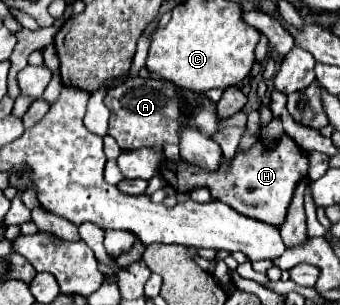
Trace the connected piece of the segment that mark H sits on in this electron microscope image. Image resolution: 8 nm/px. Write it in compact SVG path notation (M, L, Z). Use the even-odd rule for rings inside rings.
M283 135L269 147L259 139L249 151L237 151L231 161L223 157L217 171L205 171L183 159L175 161L165 159L159 165L159 175L177 193L191 193L197 187L207 187L213 199L223 201L237 213L279 227L283 223L283 217L287 215L287 205L291 203L295 185L303 177L307 177L307 169L309 169L309 155L289 135Z

